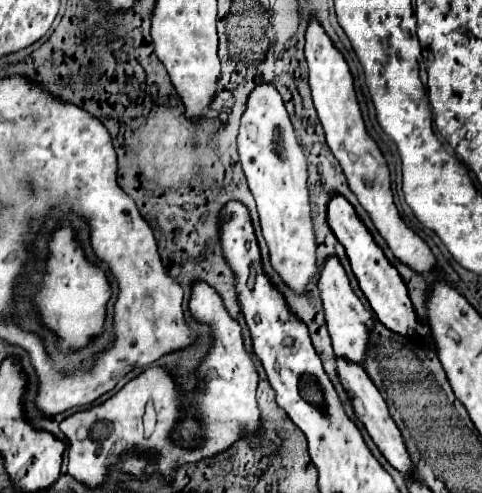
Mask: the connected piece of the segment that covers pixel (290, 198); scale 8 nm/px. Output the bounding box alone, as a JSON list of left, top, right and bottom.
[237,83,319,291]

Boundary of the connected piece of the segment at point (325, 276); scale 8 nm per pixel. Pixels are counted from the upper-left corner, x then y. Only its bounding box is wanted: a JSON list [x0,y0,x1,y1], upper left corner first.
[317,255,373,363]

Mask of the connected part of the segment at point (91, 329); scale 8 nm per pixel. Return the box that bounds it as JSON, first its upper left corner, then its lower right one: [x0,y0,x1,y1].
[35,227,111,349]

